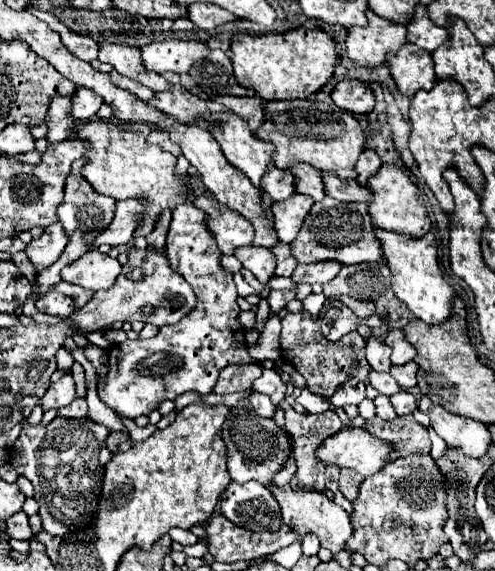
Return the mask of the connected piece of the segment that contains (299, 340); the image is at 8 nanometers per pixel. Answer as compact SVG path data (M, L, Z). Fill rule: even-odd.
M299 311L299 313L287 313L281 319L281 355L287 363L291 363L293 367L299 369L299 373L305 377L307 387L311 393L323 397L323 399L331 399L331 395L335 393L335 389L345 383L347 379L351 379L351 365L353 365L353 357L359 361L365 361L365 341L357 331L351 331L349 335L345 335L341 341L331 343L323 337L321 329L319 329L319 319L315 319L309 311Z

